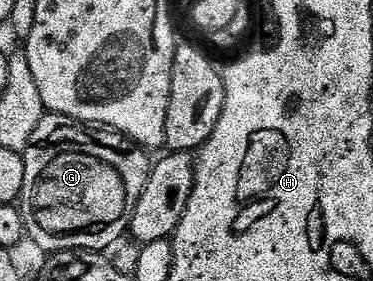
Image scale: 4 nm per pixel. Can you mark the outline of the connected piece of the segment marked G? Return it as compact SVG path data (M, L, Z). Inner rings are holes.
M50 112L44 113L22 155L25 160L25 188L21 188L21 196L17 205L23 217L23 229L26 237L28 239L32 238L41 249L59 250L55 252L95 252L91 250L103 250L106 246L109 246L109 248L114 247L120 241L118 238L126 233L127 227L130 227L133 208L149 180L153 165L152 159L147 159L149 157L148 151L144 147L137 146L134 142L124 138L122 134L116 134L114 130L92 126L86 122L78 122L72 118Z

